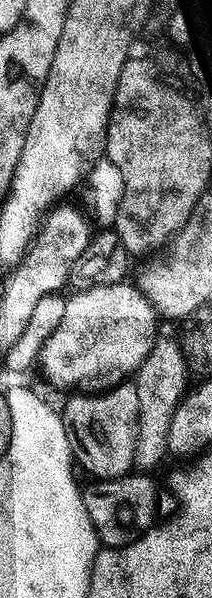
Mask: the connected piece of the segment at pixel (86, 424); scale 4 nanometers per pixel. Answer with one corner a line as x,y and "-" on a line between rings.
119,383
113,387
107,388
105,391
98,391
102,393
86,393
90,391
82,391
79,397
70,397
66,401
66,406
61,406
60,412
62,415
62,421
66,425
66,434
70,440
70,451
73,460
80,466
86,473
91,473
91,478
94,479
113,479
127,476
135,468
134,456
136,455
136,437
138,435
138,412
140,411
140,399
136,399
136,387
133,383

